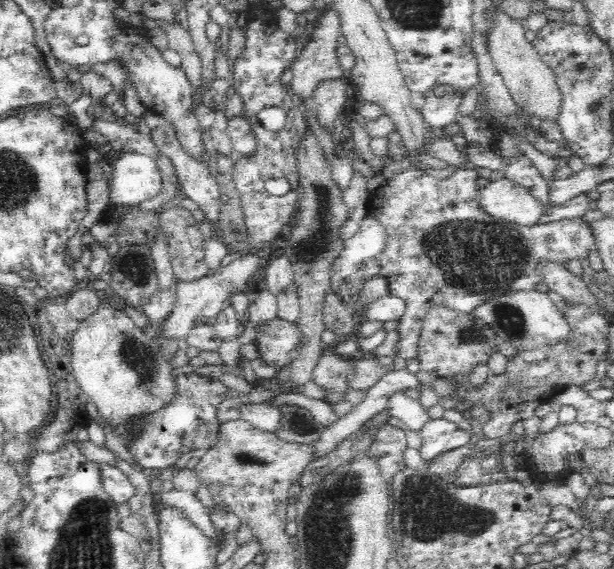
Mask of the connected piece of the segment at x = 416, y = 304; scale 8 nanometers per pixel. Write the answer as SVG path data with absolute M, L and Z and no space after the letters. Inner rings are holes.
M466 166L464 168L455 169L455 172L443 180L423 172L423 170L415 167L408 167L401 170L399 174L395 174L393 178L386 180L386 183L379 187L370 196L368 211L373 211L381 224L387 229L387 248L376 257L378 264L380 265L379 275L386 279L389 295L403 298L407 304L407 310L403 314L403 318L399 318L397 324L397 331L399 332L399 340L395 347L395 356L399 356L403 359L415 358L418 356L418 338L421 332L422 322L425 316L429 312L431 306L439 305L449 308L451 310L458 310L469 314L476 306L481 305L489 296L496 294L509 294L513 291L523 290L535 290L537 284L542 282L542 278L538 275L538 264L543 261L557 261L559 263L566 264L568 260L577 259L581 261L582 258L586 257L589 249L593 248L594 240L592 237L591 229L589 228L588 222L582 220L581 217L571 220L559 220L559 222L549 222L547 224L536 224L533 227L521 226L515 223L500 221L499 219L493 218L488 214L485 214L478 203L478 190L479 186L476 183L478 179L478 172L476 168Z

